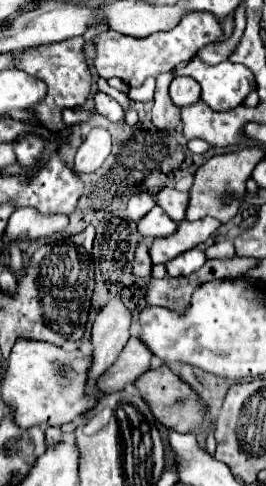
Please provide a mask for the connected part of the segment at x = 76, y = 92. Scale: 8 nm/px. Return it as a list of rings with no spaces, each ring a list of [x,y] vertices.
[[[72,37],[72,39],[60,41],[60,43],[52,43],[52,45],[40,45],[40,47],[24,51],[22,59],[16,63],[18,69],[32,73],[34,77],[46,81],[48,95],[44,101],[40,101],[40,105],[36,105],[32,109],[36,111],[40,123],[52,131],[60,131],[66,127],[62,121],[62,113],[60,113],[62,109],[66,109],[66,107],[74,109],[78,105],[84,105],[84,101],[90,95],[92,77],[90,77],[88,65],[82,55],[82,45],[84,45],[82,37]]]

